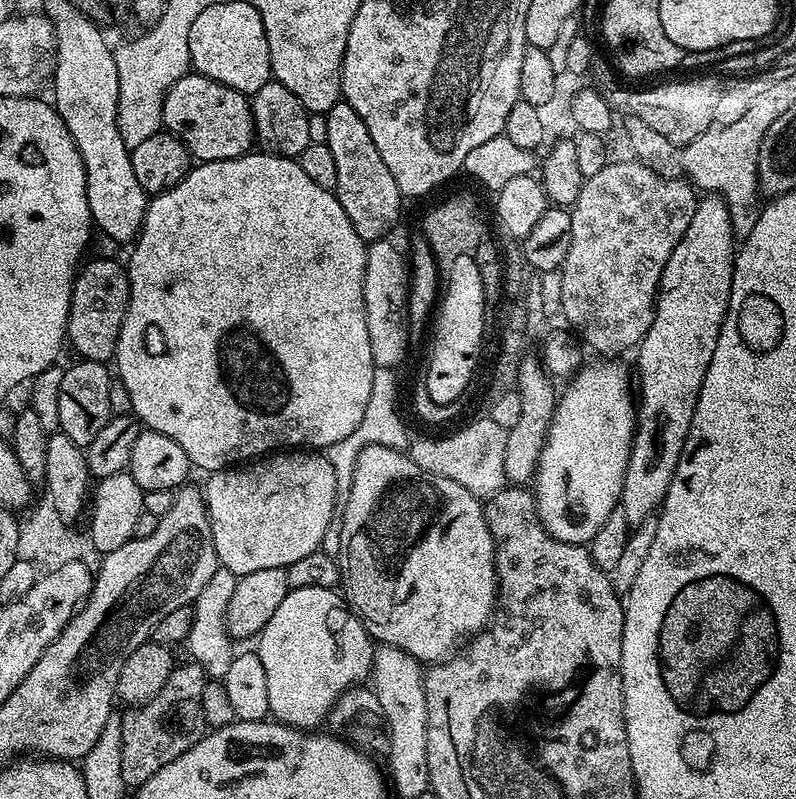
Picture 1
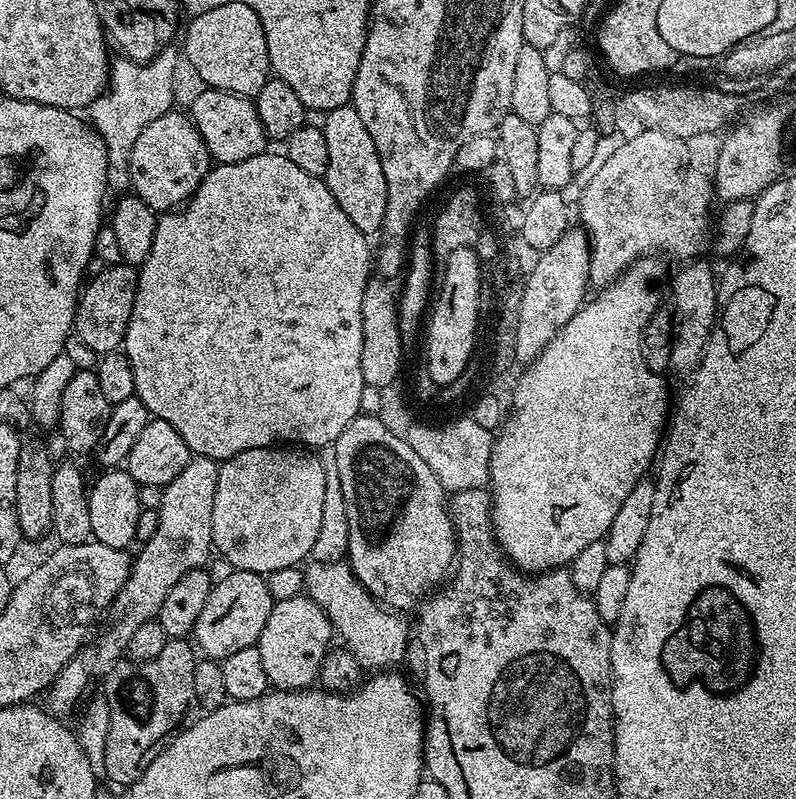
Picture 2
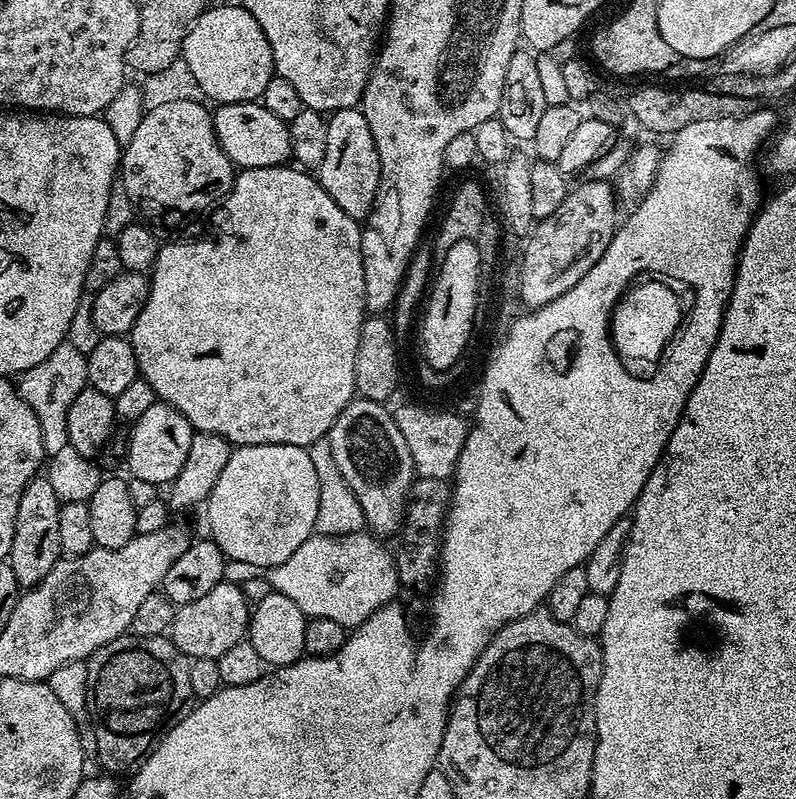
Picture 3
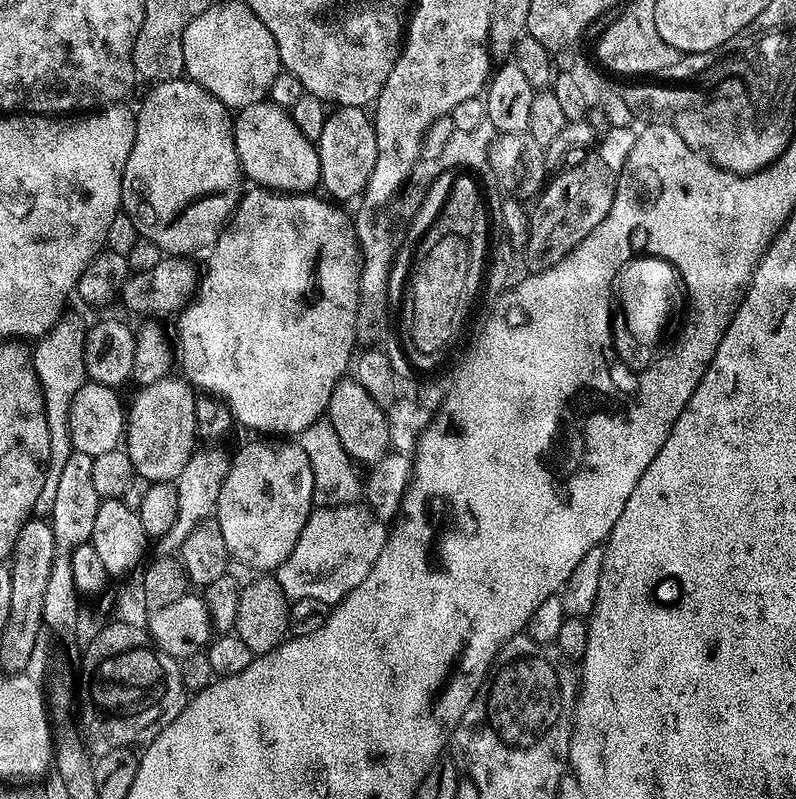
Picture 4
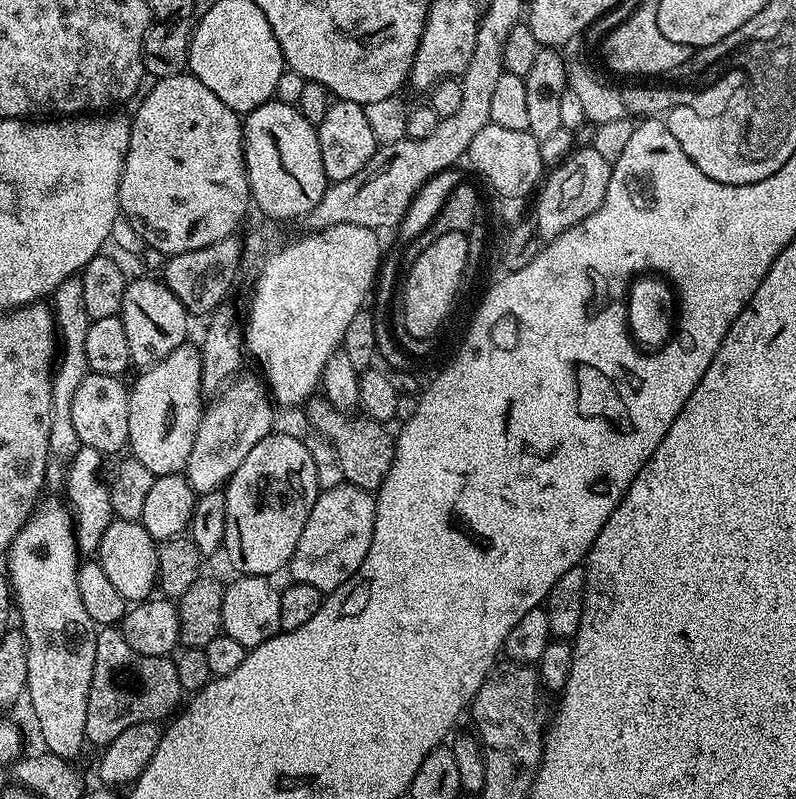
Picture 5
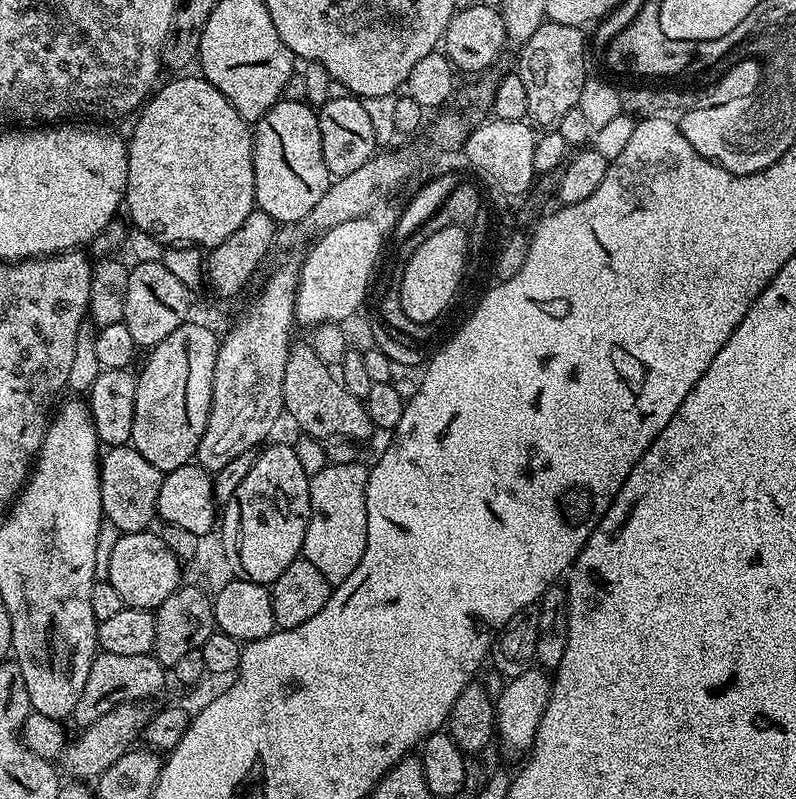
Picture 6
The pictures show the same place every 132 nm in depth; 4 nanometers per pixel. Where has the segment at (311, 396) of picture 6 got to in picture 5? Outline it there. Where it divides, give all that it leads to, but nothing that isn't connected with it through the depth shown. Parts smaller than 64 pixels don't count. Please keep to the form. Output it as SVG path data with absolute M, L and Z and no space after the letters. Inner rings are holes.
M323 398L309 399L307 408L309 422L320 431L317 433L327 440L338 454L338 462L342 466L345 481L373 494L379 492L394 462L396 446L393 433L391 431L388 433L384 429L387 427L381 421L367 418L355 420L355 415L340 412L330 401Z

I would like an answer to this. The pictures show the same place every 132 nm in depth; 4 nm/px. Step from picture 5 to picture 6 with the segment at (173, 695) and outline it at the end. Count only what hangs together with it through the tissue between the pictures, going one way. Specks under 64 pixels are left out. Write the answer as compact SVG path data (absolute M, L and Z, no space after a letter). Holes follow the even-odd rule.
M100 652L90 666L90 678L86 678L86 686L78 698L78 706L72 712L71 719L77 720L79 727L85 729L114 710L114 706L151 701L151 696L158 695L164 688L164 674L166 668L152 654L143 656Z

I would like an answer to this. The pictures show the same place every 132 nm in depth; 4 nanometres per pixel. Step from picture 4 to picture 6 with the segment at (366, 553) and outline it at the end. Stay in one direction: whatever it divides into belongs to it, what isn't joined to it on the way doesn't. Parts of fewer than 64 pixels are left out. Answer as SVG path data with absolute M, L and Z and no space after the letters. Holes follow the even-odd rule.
M329 462L308 481L310 490L310 518L306 526L306 538L302 549L303 559L310 562L326 578L330 586L342 583L362 562L362 554L366 550L366 486L368 485L369 469L360 464L336 464Z

